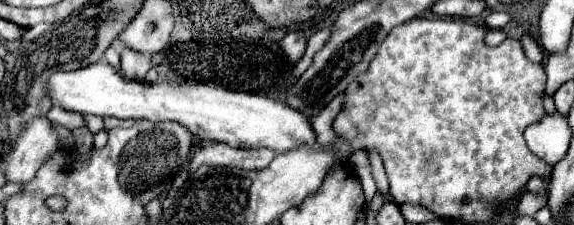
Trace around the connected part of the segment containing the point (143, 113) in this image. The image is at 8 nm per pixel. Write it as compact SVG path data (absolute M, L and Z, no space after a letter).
M95 63L77 71L57 71L47 79L47 97L53 105L75 111L81 115L101 115L101 117L117 117L117 119L149 119L149 121L179 121L181 125L187 125L191 133L199 139L211 139L221 141L235 147L267 147L275 153L285 153L289 149L301 147L301 145L313 145L315 133L311 129L311 123L303 113L287 107L281 101L273 101L263 95L243 93L243 91L227 91L223 87L213 85L185 85L185 87L169 87L165 83L141 83L141 81L127 81L119 69L113 69L107 63Z

